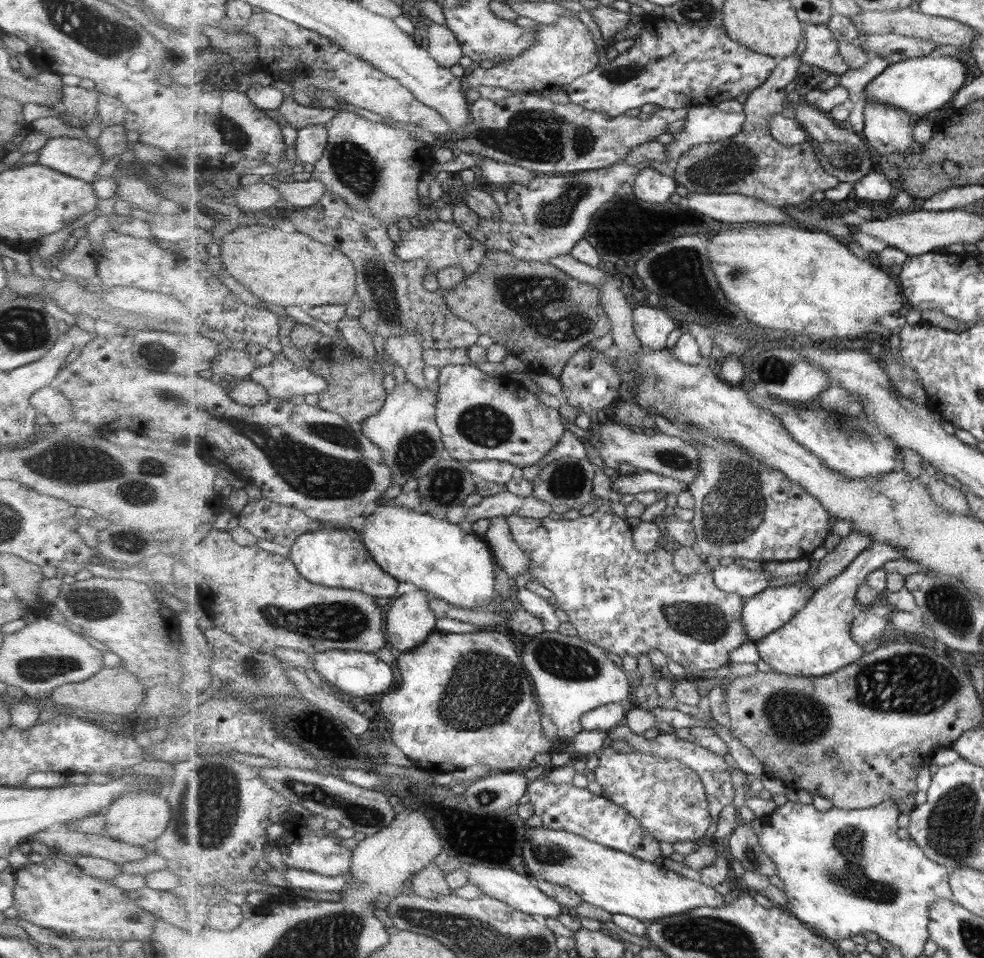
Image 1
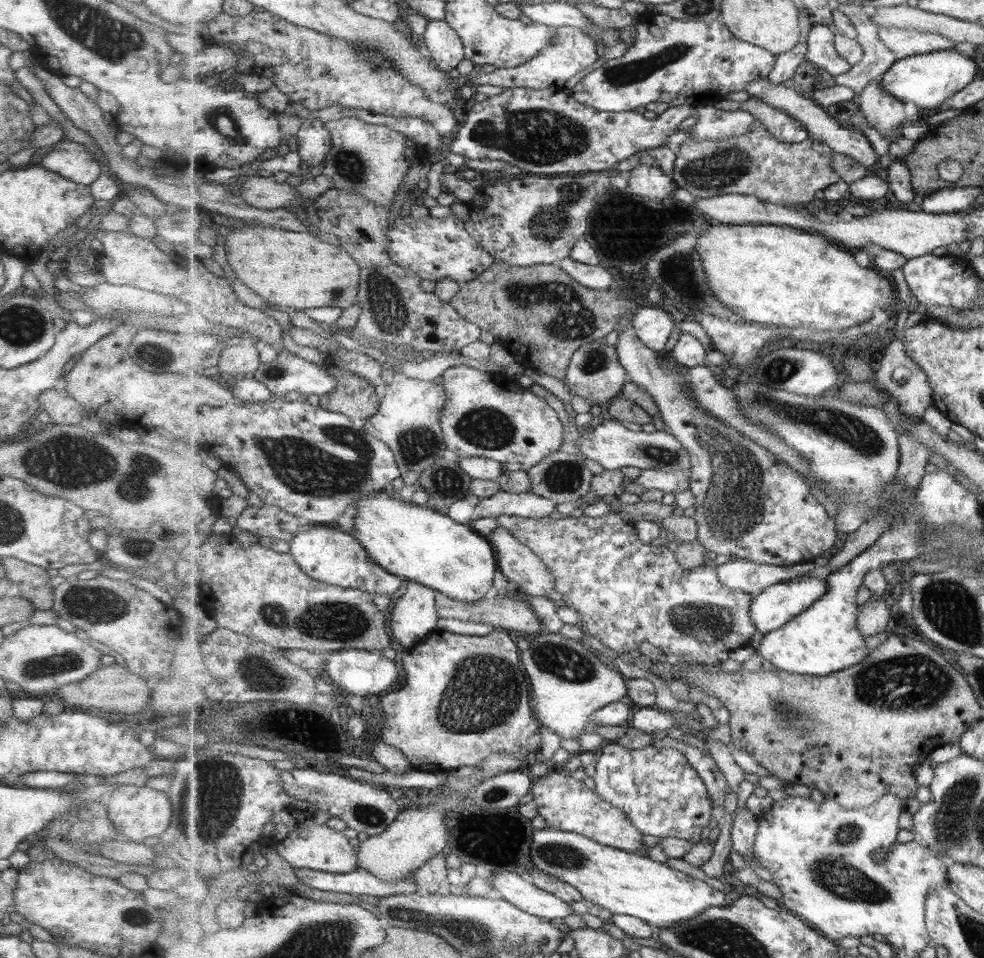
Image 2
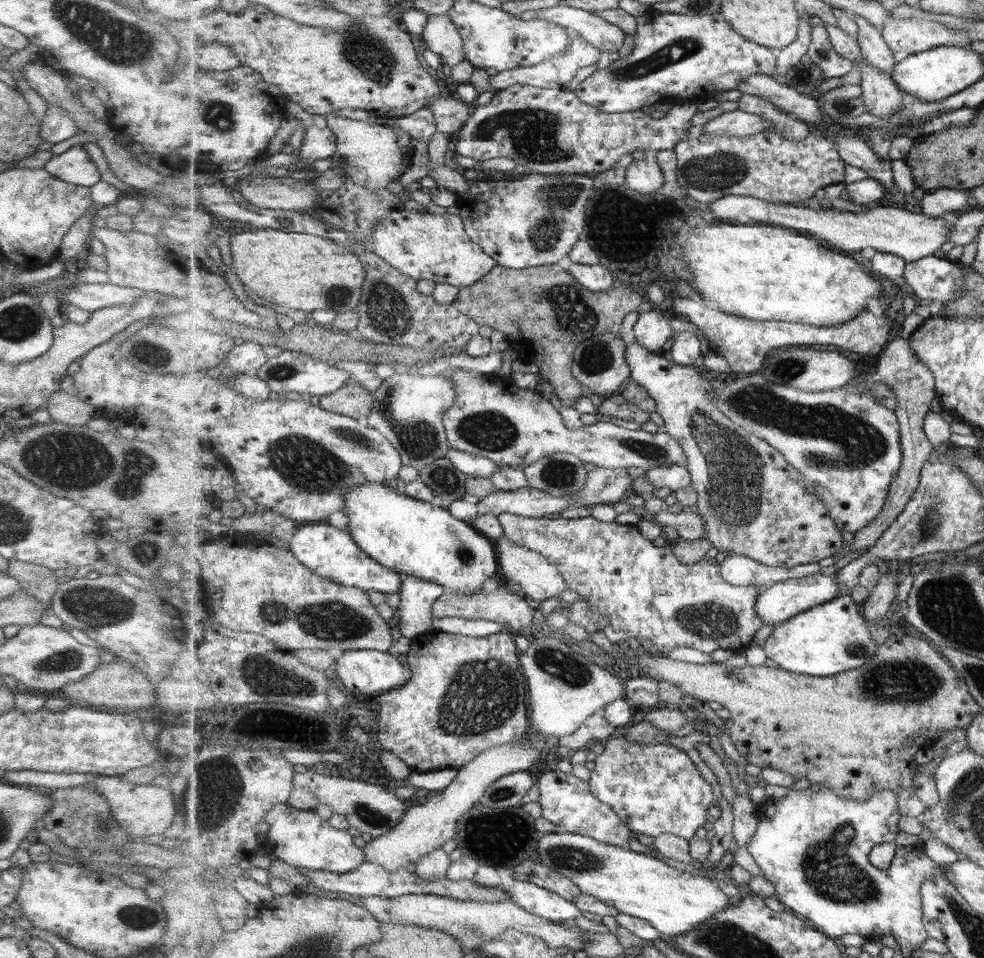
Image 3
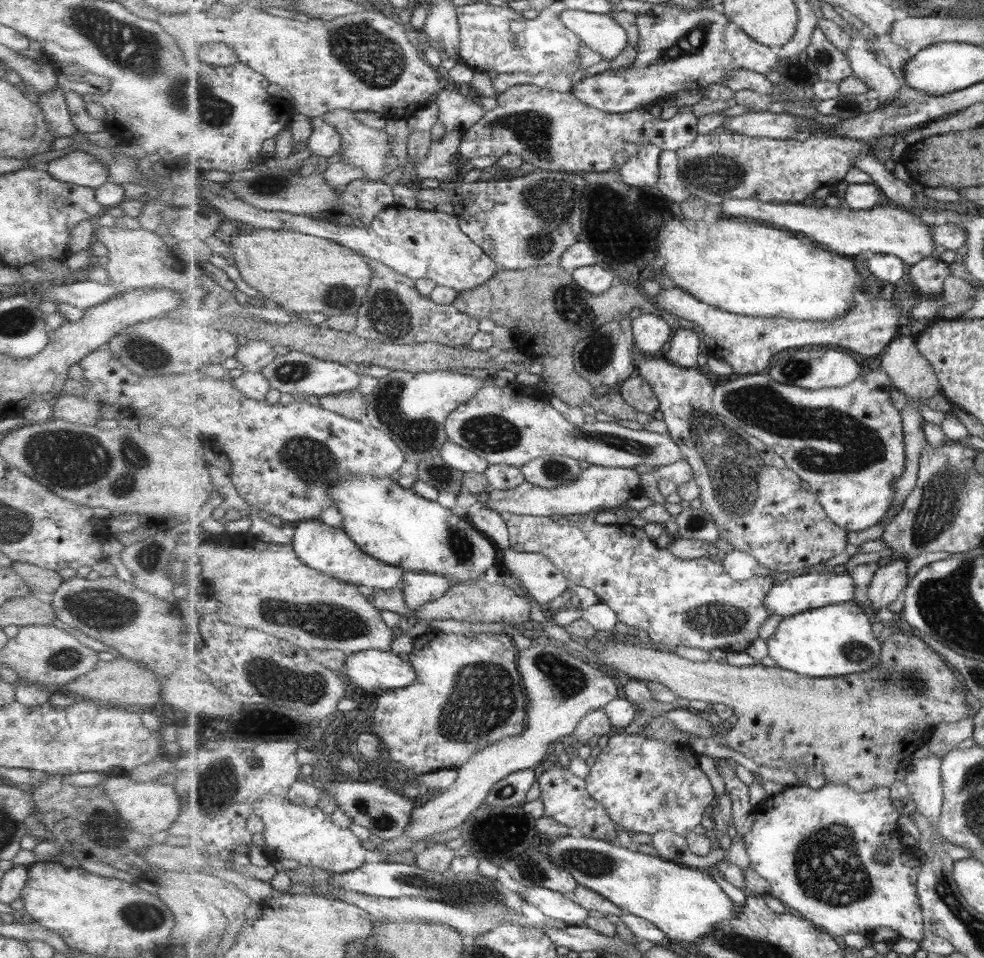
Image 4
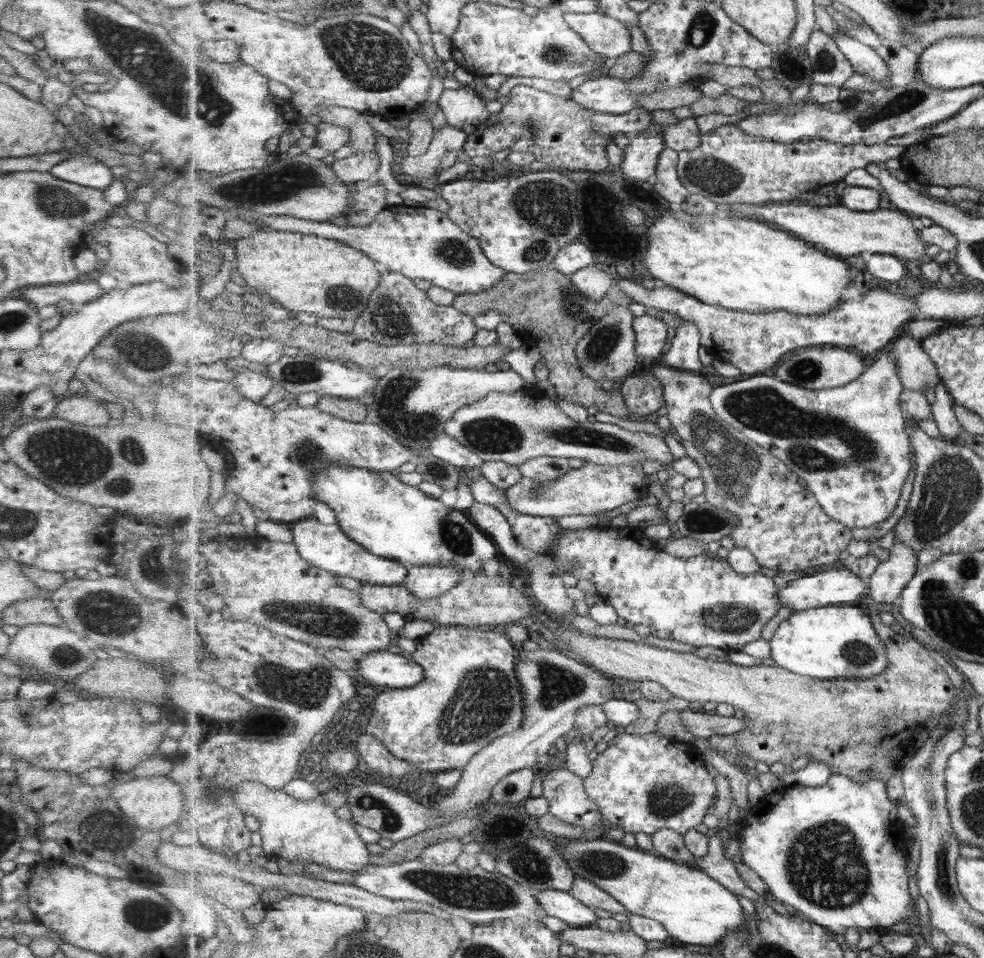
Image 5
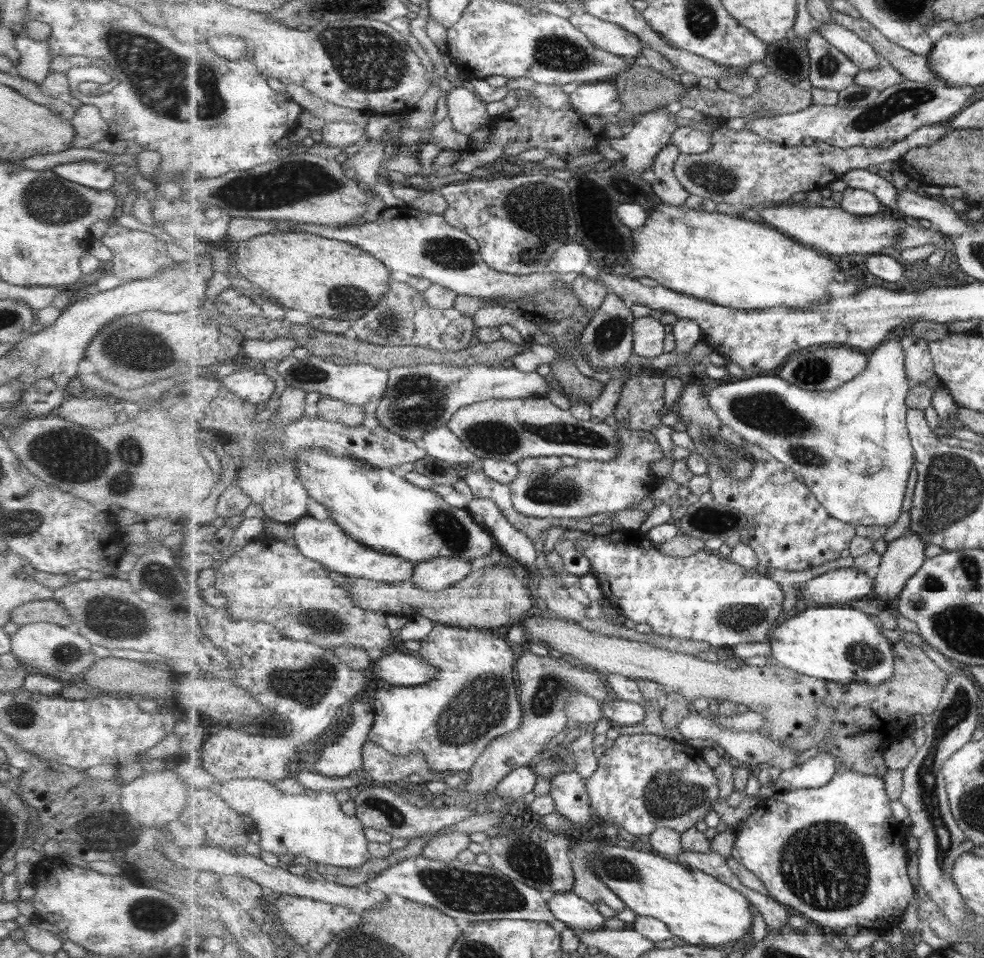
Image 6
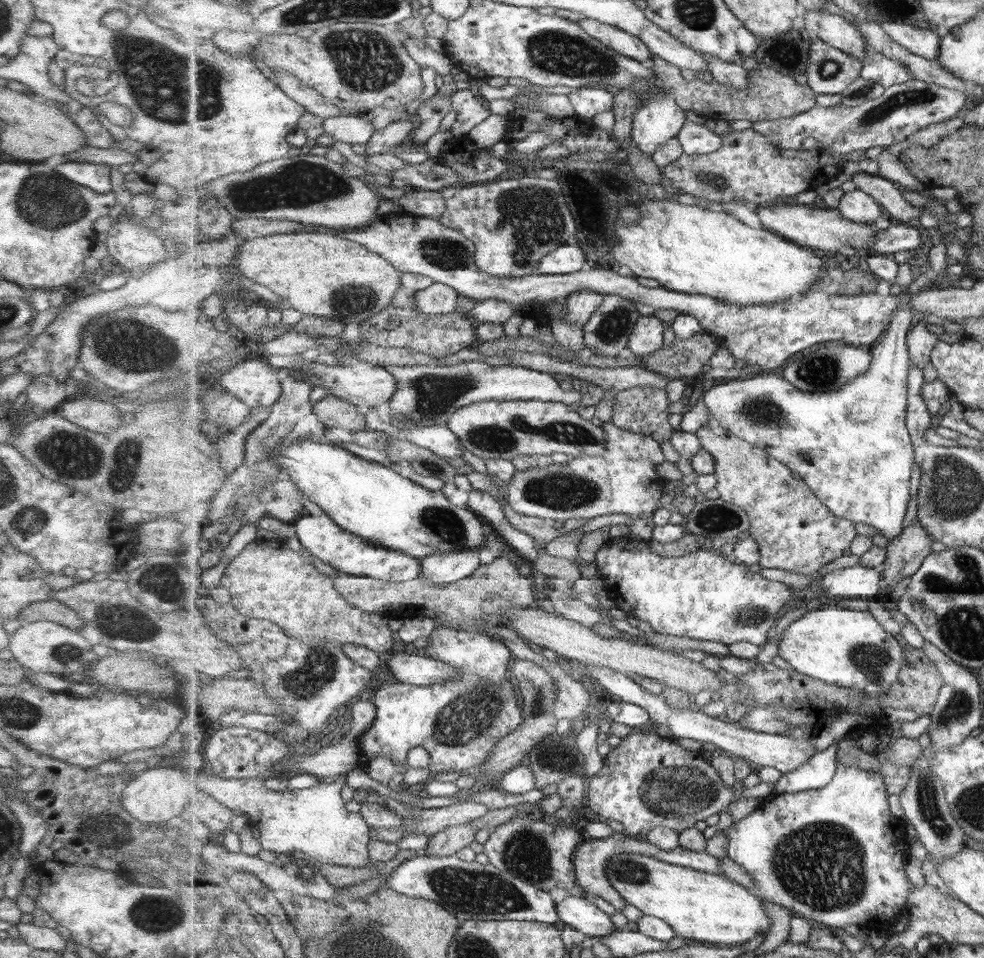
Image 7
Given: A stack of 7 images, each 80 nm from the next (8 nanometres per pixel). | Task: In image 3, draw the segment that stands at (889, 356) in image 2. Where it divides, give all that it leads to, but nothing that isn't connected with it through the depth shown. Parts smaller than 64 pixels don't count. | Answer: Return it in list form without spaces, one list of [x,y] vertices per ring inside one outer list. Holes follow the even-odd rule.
[[[899,337],[888,344],[880,354],[876,366],[876,378],[887,384],[895,391],[897,406],[893,409],[900,421],[901,446],[904,452],[904,460],[900,471],[896,474],[888,494],[885,506],[879,516],[871,521],[865,528],[854,533],[854,541],[850,544],[850,552],[859,552],[863,548],[872,547],[883,533],[897,520],[897,517],[905,510],[906,504],[911,500],[912,494],[920,485],[923,467],[929,462],[933,454],[933,444],[923,432],[923,420],[931,411],[931,402],[938,398],[936,391],[935,375],[927,368],[927,365],[915,355],[909,340]]]

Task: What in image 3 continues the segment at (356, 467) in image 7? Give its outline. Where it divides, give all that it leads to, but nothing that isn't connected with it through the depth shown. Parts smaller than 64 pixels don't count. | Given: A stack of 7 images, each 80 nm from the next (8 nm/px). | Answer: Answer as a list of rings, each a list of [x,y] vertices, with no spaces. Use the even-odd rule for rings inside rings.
[[[369,482],[348,490],[344,497],[346,500],[344,513],[349,518],[349,532],[357,544],[381,565],[397,571],[400,575],[418,576],[458,594],[475,594],[485,586],[483,582],[500,573],[495,541],[481,534],[471,522],[455,518],[438,501],[424,502],[397,493],[393,484],[388,482]]]

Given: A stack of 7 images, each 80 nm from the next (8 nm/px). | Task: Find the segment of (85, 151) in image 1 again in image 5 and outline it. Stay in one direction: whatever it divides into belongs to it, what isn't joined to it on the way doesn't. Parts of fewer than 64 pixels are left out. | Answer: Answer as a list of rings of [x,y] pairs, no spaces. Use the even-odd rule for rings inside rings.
[[[85,154],[71,155],[51,166],[48,171],[59,180],[101,191],[112,181],[110,168]]]

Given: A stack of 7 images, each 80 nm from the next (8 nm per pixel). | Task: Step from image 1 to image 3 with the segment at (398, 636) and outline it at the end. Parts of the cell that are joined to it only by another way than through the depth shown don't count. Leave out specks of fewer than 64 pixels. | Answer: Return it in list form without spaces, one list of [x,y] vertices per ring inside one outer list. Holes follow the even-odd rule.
[[[401,574],[401,576],[403,576],[402,587],[400,588],[402,599],[399,608],[394,614],[394,625],[396,625],[401,635],[412,641],[418,634],[423,634],[425,631],[434,628],[434,604],[445,592],[446,588],[418,576],[409,574]]]

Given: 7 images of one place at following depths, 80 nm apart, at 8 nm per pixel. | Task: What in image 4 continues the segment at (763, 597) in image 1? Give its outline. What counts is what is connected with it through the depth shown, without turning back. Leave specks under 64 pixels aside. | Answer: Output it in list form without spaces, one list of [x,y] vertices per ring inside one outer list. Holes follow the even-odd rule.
[[[830,571],[811,574],[807,572],[804,575],[789,577],[773,585],[771,592],[766,596],[766,604],[769,614],[788,618],[816,608],[854,602],[855,588],[857,588],[855,580],[849,572],[843,574],[831,573]]]

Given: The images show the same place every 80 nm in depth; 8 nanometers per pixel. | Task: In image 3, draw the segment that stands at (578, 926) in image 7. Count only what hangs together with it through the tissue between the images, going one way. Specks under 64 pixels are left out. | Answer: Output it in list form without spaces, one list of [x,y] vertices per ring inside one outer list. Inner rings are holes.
[[[514,879],[513,886],[505,890],[507,894],[509,894],[509,897],[513,899],[513,902],[516,902],[525,911],[549,919],[551,922],[570,924],[573,918],[579,918],[579,916],[581,916],[581,910],[574,904],[573,901],[566,900],[559,894],[550,892],[550,890],[537,886],[537,884]]]

